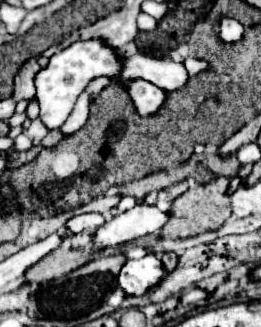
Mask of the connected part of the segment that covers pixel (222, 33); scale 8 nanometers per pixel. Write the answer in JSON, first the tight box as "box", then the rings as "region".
{"box":[219,17,245,43],"region":[[[229,17],[221,19],[221,23],[219,23],[219,39],[223,43],[237,43],[237,41],[241,41],[243,33],[245,33],[245,27],[239,21],[229,19]]]}

